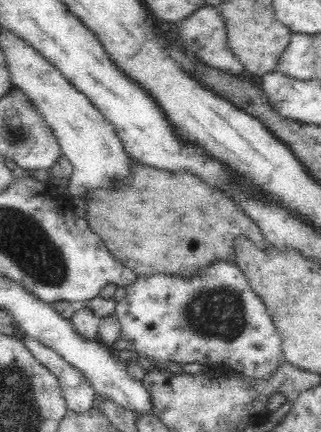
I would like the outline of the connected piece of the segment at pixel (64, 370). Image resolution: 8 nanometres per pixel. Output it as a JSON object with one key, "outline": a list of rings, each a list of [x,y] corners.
{"outline":[[[25,335],[21,340],[38,363],[42,363],[42,366],[58,379],[68,410],[84,413],[96,407],[95,389],[82,376],[80,370],[71,367],[59,353],[44,347],[37,339]]]}

